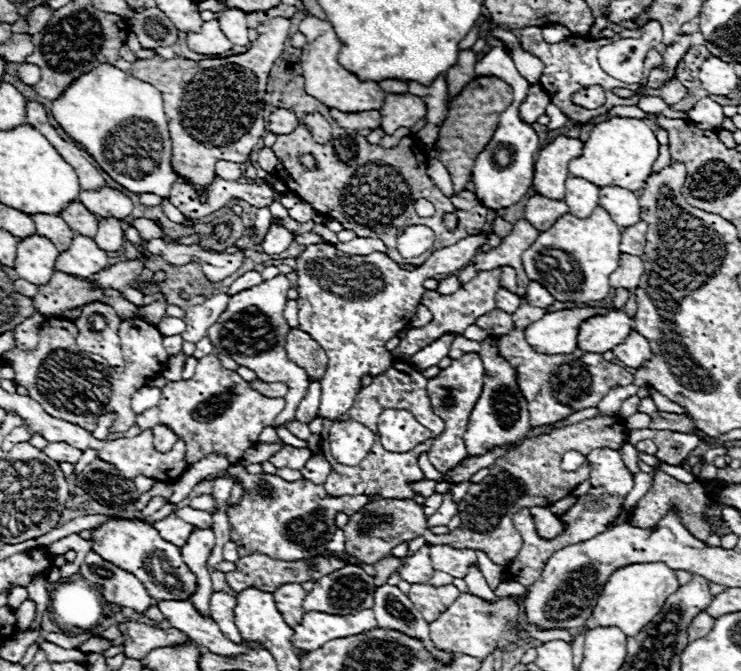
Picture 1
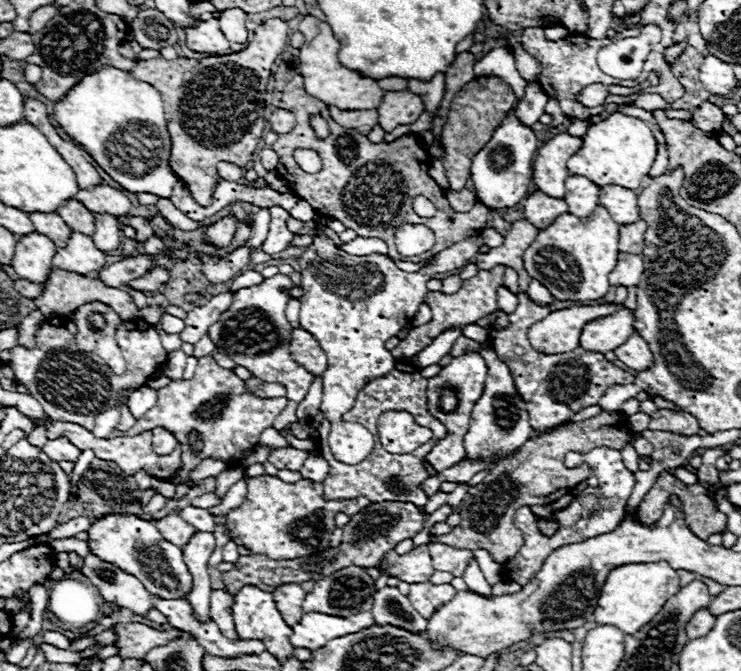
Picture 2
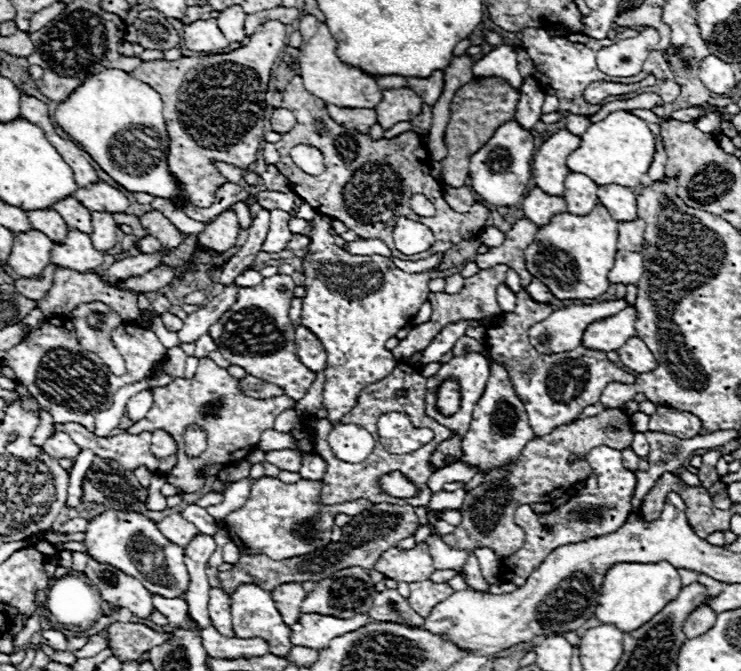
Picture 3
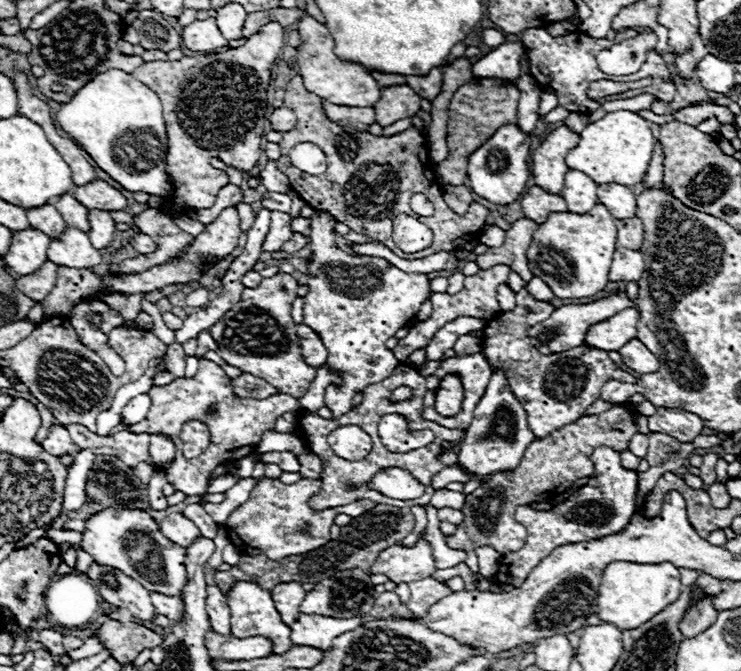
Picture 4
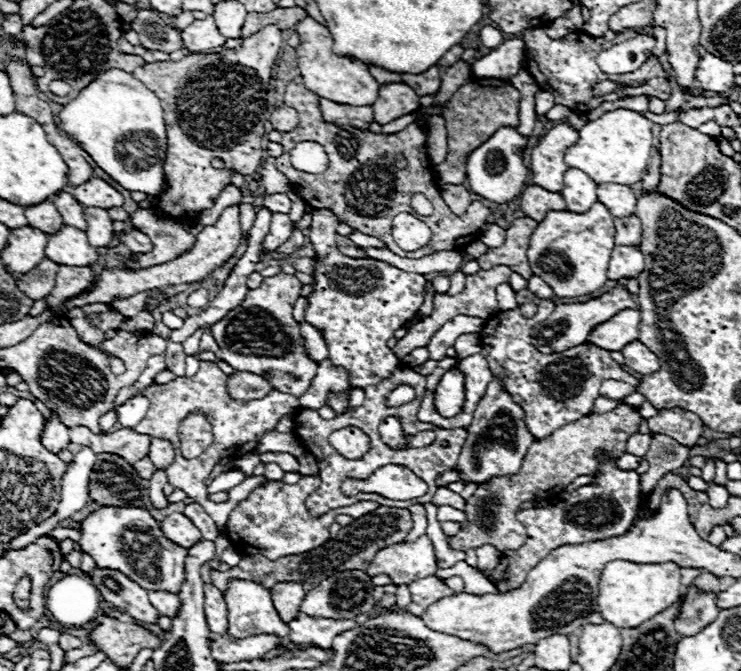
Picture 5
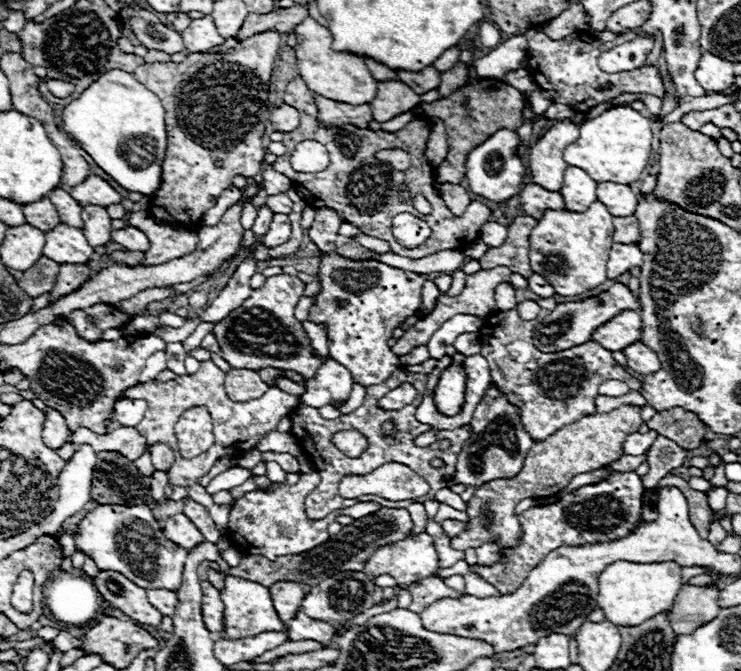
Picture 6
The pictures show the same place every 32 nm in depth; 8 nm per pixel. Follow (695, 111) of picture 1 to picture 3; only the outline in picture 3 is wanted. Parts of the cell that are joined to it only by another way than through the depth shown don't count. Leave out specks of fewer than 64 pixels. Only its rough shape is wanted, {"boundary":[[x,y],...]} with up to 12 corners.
{"boundary":[[708,114],[696,122],[696,128],[706,134],[720,130],[720,116]]}

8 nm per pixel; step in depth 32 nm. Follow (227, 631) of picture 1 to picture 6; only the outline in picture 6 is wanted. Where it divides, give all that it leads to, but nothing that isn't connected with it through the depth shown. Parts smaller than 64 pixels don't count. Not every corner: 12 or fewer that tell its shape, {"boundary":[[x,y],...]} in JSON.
{"boundary":[[210,582],[202,584],[202,618],[210,632],[222,632],[224,606]]}

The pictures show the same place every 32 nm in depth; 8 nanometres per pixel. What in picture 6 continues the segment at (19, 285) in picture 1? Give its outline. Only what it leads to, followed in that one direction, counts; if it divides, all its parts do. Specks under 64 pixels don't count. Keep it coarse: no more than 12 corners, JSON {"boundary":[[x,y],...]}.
{"boundary":[[42,256],[20,288],[32,298],[56,284],[58,262]]}

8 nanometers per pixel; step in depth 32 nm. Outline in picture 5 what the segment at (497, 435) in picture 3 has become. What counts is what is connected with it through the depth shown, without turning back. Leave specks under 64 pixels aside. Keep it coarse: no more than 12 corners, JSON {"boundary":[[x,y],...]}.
{"boundary":[[494,378],[456,470],[464,484],[512,476],[534,436]]}

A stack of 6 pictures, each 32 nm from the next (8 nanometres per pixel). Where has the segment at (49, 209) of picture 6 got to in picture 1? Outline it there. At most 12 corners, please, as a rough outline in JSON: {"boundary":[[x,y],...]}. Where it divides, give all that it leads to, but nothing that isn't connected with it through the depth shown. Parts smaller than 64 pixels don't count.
{"boundary":[[34,214],[36,232],[58,250],[70,246],[74,234],[56,214]]}

